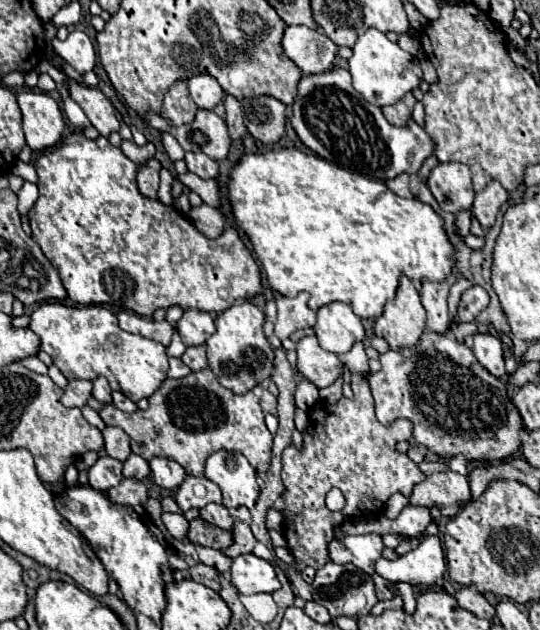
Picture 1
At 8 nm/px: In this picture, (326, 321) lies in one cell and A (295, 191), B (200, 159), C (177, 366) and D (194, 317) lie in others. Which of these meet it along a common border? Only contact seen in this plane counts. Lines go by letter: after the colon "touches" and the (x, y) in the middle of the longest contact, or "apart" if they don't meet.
A: touches (345, 304)
B: apart
C: apart
D: apart

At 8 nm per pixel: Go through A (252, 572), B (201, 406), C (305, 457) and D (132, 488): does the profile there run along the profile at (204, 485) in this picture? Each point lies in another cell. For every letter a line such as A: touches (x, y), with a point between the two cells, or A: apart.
A: apart
B: touches (196, 476)
C: apart
D: apart

